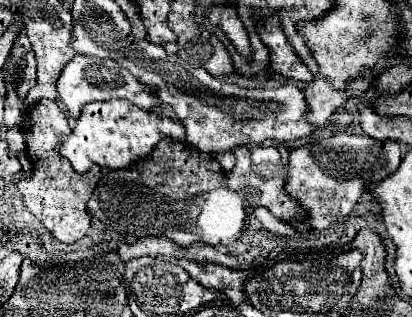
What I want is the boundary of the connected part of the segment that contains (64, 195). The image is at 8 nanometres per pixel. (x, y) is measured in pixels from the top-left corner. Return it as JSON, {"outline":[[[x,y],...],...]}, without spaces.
{"outline":[[[41,100],[39,104],[35,104],[25,114],[25,120],[21,122],[21,132],[27,138],[27,154],[33,164],[31,180],[23,178],[19,182],[19,192],[23,194],[29,212],[35,214],[59,242],[73,244],[81,240],[91,226],[87,200],[101,178],[101,168],[95,166],[95,170],[77,174],[69,161],[59,156],[58,144],[61,142],[59,136],[65,139],[72,129],[67,122],[67,116],[63,114],[63,110],[55,100]]]}

